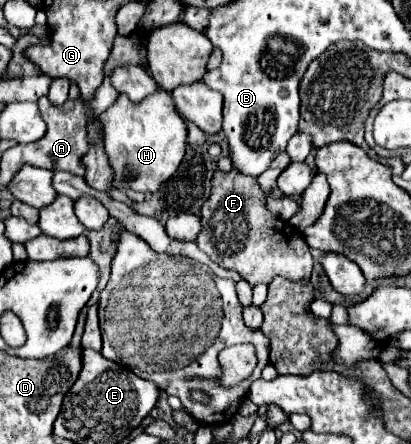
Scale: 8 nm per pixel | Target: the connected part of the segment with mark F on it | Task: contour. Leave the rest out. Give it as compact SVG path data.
M232 168L228 174L220 170L214 174L212 194L202 206L202 230L196 238L196 244L220 266L236 270L246 282L250 282L250 286L258 282L270 284L274 276L282 276L290 280L308 280L312 272L312 256L304 236L296 234L296 228L292 228L290 224L286 226L284 220L272 216L270 212L264 212L264 196L260 196L260 188L256 188L256 180L252 176L240 174L236 168Z

